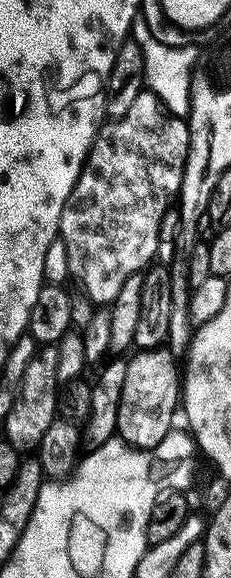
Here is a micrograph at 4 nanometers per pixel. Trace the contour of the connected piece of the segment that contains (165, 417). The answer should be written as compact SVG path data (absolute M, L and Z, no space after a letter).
M156 347L153 349L144 349L134 354L135 358L130 358L127 361L127 370L125 371L125 387L121 387L121 403L119 404L119 414L117 415L117 435L118 437L127 442L128 445L133 445L137 449L156 449L159 444L165 439L165 435L169 435L173 426L176 424L175 413L177 417L177 410L181 405L181 365L177 362L176 354L172 353L170 348Z

